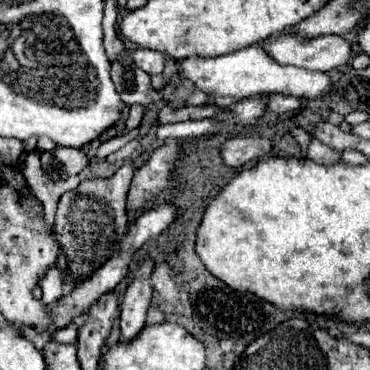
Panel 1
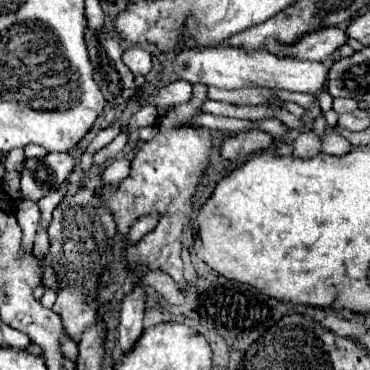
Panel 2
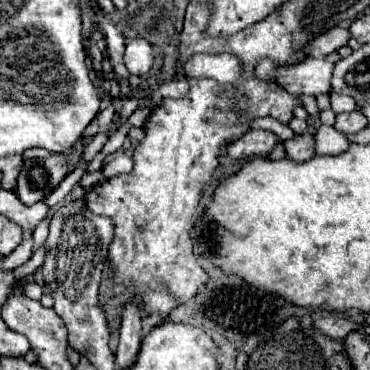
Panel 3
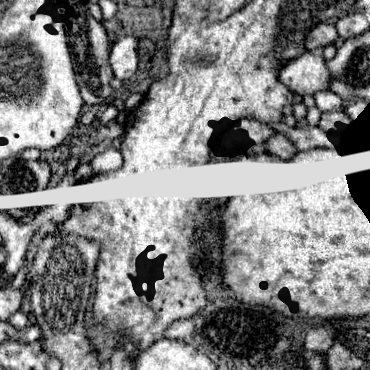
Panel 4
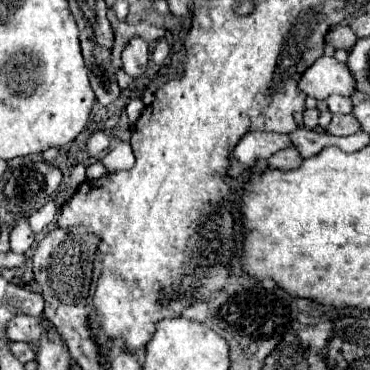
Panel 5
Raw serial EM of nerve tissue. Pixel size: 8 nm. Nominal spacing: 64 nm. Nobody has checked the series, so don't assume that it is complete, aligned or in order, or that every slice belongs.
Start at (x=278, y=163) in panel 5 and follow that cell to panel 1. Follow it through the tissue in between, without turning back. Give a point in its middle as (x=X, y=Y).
(x=322, y=154)

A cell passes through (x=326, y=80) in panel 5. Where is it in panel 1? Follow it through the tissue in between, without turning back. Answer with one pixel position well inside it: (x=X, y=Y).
(x=249, y=73)

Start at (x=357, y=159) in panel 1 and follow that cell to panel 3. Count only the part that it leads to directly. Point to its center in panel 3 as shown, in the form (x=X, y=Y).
(x=328, y=142)

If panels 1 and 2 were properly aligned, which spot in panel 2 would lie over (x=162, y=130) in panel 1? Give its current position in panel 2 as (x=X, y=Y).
(x=152, y=129)

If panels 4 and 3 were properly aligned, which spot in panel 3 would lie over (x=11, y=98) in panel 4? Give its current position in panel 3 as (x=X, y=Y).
(x=24, y=99)

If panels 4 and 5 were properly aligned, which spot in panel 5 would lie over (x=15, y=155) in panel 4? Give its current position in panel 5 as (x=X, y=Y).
(x=27, y=155)

